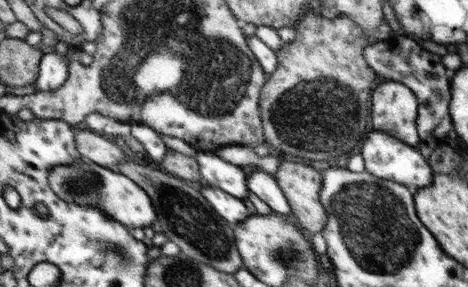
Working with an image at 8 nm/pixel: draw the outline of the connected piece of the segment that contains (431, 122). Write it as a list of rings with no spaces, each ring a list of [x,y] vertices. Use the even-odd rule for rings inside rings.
[[[394,34],[394,37],[382,40],[382,42],[371,43],[364,49],[365,63],[368,64],[383,82],[406,83],[406,88],[418,95],[418,131],[420,141],[414,147],[427,158],[438,147],[448,146],[446,133],[452,129],[451,117],[448,117],[448,77],[444,71],[440,57],[434,53],[424,51],[418,42],[406,37],[406,35]]]

